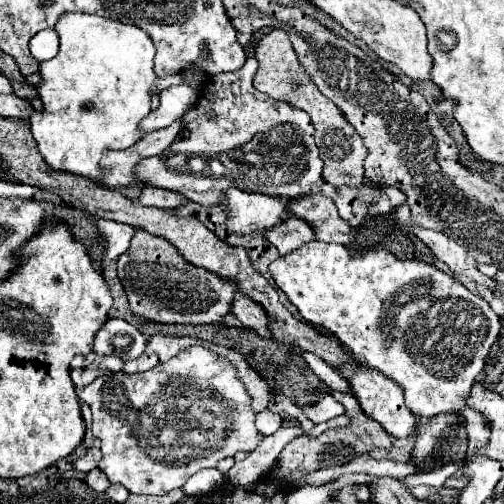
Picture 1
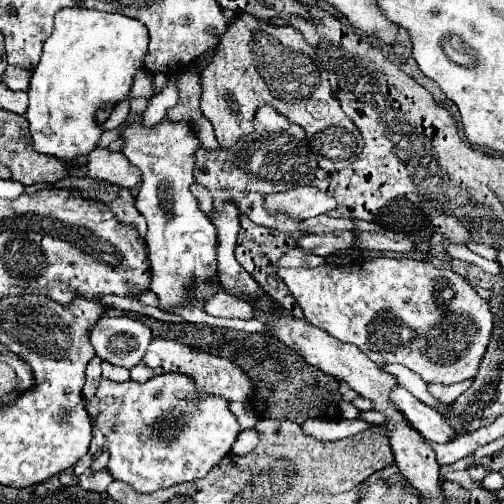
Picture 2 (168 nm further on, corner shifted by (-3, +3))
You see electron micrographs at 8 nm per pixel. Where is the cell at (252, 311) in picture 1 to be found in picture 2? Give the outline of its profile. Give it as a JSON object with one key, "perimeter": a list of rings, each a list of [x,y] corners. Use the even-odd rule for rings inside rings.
{"perimeter":[[[219,290],[215,296],[211,296],[201,308],[211,316],[223,316],[223,318],[251,320],[255,316],[255,308],[249,302],[243,302],[243,298],[235,298],[225,290]]]}

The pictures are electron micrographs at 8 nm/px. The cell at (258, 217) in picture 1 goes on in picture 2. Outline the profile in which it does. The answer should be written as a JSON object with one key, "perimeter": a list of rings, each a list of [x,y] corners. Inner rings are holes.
{"perimeter":[[[301,186],[279,194],[267,194],[263,204],[269,214],[287,214],[297,222],[337,208],[337,202],[315,186]]]}

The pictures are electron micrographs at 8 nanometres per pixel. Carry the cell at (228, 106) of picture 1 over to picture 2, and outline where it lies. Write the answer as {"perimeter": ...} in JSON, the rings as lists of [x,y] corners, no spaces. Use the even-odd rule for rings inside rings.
{"perimeter":[[[261,106],[253,118],[253,132],[243,136],[231,150],[217,148],[207,150],[199,148],[195,152],[195,180],[205,186],[213,196],[213,206],[225,206],[227,202],[235,202],[241,214],[249,216],[253,222],[269,228],[277,228],[289,232],[293,236],[305,233],[329,233],[333,230],[351,230],[351,219],[333,218],[321,214],[309,218],[306,223],[291,222],[287,216],[271,216],[263,210],[263,194],[265,192],[283,192],[295,186],[307,186],[315,180],[317,156],[309,148],[309,140],[305,130],[291,122],[287,116],[277,112],[273,106]]]}

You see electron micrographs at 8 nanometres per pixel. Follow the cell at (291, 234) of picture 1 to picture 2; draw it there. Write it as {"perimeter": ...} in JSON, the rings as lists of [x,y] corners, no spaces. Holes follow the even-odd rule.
{"perimeter":[[[337,230],[329,234],[303,234],[297,240],[297,248],[301,248],[307,254],[317,254],[317,256],[331,256],[337,250],[345,250],[353,246],[353,232],[349,230]]]}

